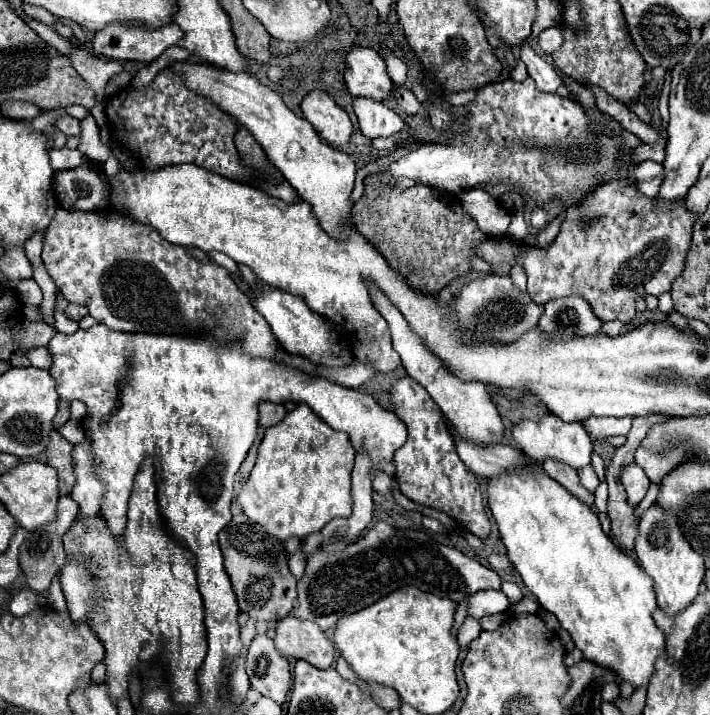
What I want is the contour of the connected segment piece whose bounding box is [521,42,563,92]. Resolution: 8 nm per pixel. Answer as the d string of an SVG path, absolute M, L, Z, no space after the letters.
M527 42L521 46L521 60L525 62L529 76L535 80L537 88L543 92L555 92L559 88L559 84L563 82L561 76L557 74L557 70L547 64L541 56L537 56L531 46L527 46Z

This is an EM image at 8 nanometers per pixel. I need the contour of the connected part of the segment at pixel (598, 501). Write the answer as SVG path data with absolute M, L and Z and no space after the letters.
M601 482L599 488L595 490L595 508L599 512L605 512L607 510L607 484Z

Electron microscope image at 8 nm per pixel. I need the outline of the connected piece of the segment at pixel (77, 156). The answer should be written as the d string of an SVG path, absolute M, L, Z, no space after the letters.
M63 146L63 148L53 148L53 150L49 150L49 158L51 158L51 166L53 166L53 170L55 172L59 172L59 170L71 170L71 168L77 168L77 166L81 166L83 162L85 162L85 156L79 152L79 150L69 150L67 146Z

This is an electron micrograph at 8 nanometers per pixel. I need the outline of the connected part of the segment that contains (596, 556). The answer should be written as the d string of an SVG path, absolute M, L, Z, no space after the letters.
M543 470L541 474L515 472L493 478L487 484L487 494L507 556L525 586L537 596L541 608L557 616L561 628L571 634L575 648L583 652L585 660L613 670L619 682L629 682L635 690L647 686L655 672L655 660L665 656L665 636L653 622L657 608L653 580L601 530L597 514Z

